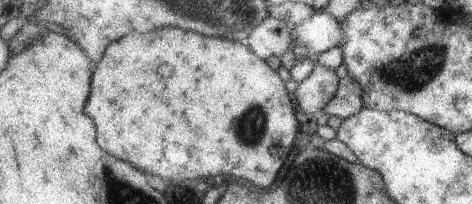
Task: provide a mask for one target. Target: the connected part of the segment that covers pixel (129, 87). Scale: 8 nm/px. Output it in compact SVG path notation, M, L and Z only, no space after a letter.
M159 28L149 34L131 32L123 40L117 40L115 44L111 44L111 48L107 48L107 56L97 66L91 100L87 102L87 116L95 120L99 128L99 144L103 144L107 152L111 152L113 156L119 156L121 160L135 164L139 170L157 174L169 182L195 180L195 178L207 178L207 176L235 176L254 185L259 184L261 188L269 188L279 178L279 172L285 166L287 156L291 154L291 148L297 140L297 134L300 133L295 104L285 88L283 78L262 57L253 52L253 49L241 42L233 42L225 38L209 38L209 36L187 32L181 28Z

